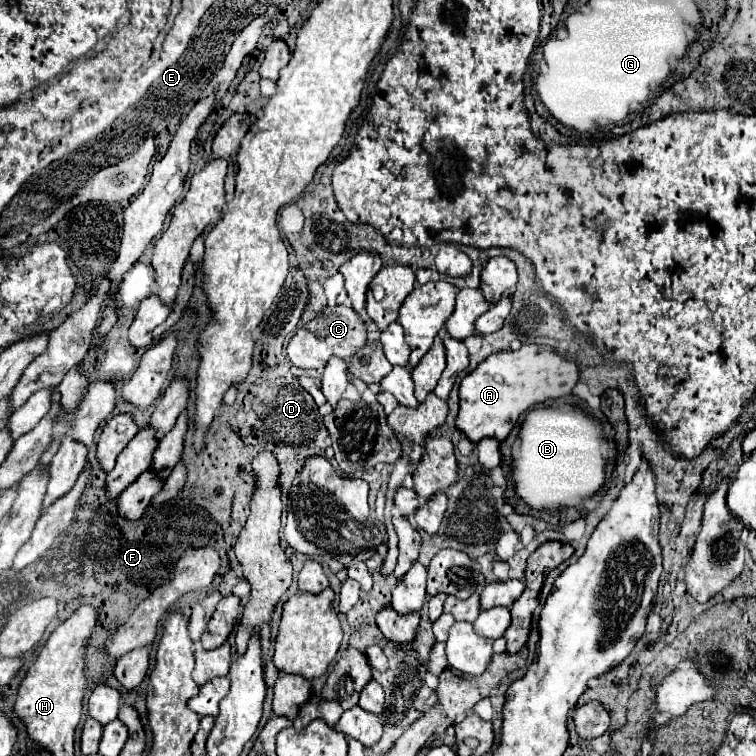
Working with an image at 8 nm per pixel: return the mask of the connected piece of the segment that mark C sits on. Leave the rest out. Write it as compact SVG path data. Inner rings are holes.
M334 306L326 308L314 320L298 328L298 332L288 342L288 358L298 368L322 372L324 364L328 364L332 356L340 356L348 364L348 360L352 360L352 356L356 354L356 348L362 348L364 342L366 342L366 326L362 318L348 306Z

